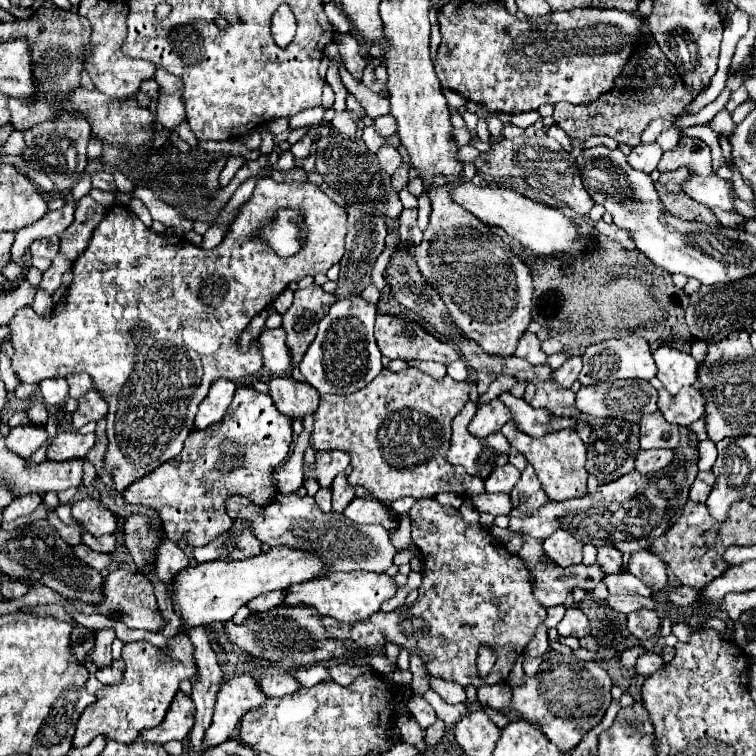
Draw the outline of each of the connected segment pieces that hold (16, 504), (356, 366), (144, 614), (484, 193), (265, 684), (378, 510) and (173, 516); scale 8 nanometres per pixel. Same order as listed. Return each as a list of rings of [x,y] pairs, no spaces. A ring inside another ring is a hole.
[[[19,494],[9,506],[3,508],[3,520],[13,522],[19,516],[29,516],[39,502],[41,502],[39,494]]]
[[[351,296],[351,300],[335,302],[329,314],[319,320],[317,336],[299,362],[305,380],[319,394],[353,394],[381,372],[381,352],[373,338],[375,312],[373,304],[367,304],[361,296]]]
[[[125,568],[113,570],[109,574],[109,578],[105,580],[103,585],[103,600],[97,606],[86,606],[78,600],[75,600],[75,605],[86,614],[95,613],[105,616],[110,616],[110,608],[121,608],[121,612],[123,612],[121,622],[125,622],[127,628],[141,628],[141,630],[149,630],[149,632],[161,632],[167,626],[167,622],[163,620],[163,616],[157,608],[157,600],[155,600],[151,582],[145,576],[141,576],[139,572],[125,570]]]
[[[473,182],[459,184],[451,190],[453,202],[475,214],[479,220],[483,220],[487,226],[499,226],[503,228],[511,238],[521,242],[525,248],[539,252],[539,254],[555,254],[555,252],[567,252],[579,234],[579,228],[569,222],[559,208],[551,208],[541,202],[533,202],[513,190],[507,190],[497,184],[485,184],[475,186]]]
[[[285,670],[269,672],[267,676],[263,676],[259,680],[259,684],[261,684],[261,690],[265,692],[265,696],[287,696],[301,688],[297,684],[297,680],[293,680],[293,676],[289,676],[289,672],[285,672]]]
[[[355,498],[343,514],[355,524],[381,524],[387,532],[399,528],[399,518],[391,516],[383,504],[371,498]]]
[[[241,386],[241,388],[237,388],[237,392],[233,396],[231,408],[223,416],[223,422],[219,422],[217,426],[205,428],[205,430],[193,430],[185,440],[185,448],[181,450],[181,456],[161,464],[161,468],[157,468],[157,472],[153,472],[153,476],[145,476],[145,480],[137,480],[137,484],[131,484],[125,490],[123,498],[127,502],[153,508],[159,514],[159,518],[165,522],[165,532],[167,532],[169,540],[179,542],[187,534],[189,546],[193,546],[193,548],[205,546],[213,538],[225,534],[231,526],[229,516],[225,512],[225,500],[229,496],[241,494],[245,498],[253,498],[253,502],[261,504],[261,506],[267,506],[269,502],[273,502],[273,498],[277,496],[277,488],[271,480],[271,474],[291,454],[291,436],[293,436],[291,422],[293,420],[289,416],[283,416],[281,412],[277,412],[269,394],[259,394],[253,388]],[[229,440],[235,442],[235,468],[225,470],[223,458],[229,456],[229,454],[225,454],[225,442],[229,442]]]

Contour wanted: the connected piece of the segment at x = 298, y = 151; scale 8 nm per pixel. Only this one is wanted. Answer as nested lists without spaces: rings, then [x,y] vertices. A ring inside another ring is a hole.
[[[303,136],[297,144],[293,144],[293,146],[291,146],[293,156],[295,156],[295,158],[307,158],[307,156],[309,156],[309,152],[311,152],[311,144],[313,144],[311,136]]]

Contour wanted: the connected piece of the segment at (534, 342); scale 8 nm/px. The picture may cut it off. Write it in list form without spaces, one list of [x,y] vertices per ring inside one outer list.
[[[525,332],[521,336],[521,342],[517,344],[515,356],[525,358],[531,364],[545,364],[545,360],[547,360],[547,356],[543,354],[543,350],[539,346],[539,338],[533,332]]]

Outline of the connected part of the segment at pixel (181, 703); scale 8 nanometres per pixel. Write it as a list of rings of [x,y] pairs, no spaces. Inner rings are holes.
[[[179,690],[173,698],[173,704],[169,706],[169,712],[167,712],[163,724],[141,732],[141,740],[157,742],[157,744],[165,744],[169,740],[183,740],[183,738],[187,738],[189,730],[193,728],[193,716],[195,716],[195,704],[193,704],[191,696],[187,696]]]

